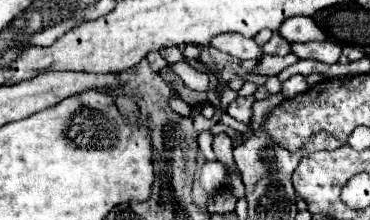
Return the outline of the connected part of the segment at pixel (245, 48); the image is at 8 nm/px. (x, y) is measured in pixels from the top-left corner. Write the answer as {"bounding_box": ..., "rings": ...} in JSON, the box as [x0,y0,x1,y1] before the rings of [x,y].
{"bounding_box":[210,34,264,60],"rings":[[[220,34],[218,38],[212,38],[210,42],[222,52],[228,52],[240,60],[260,60],[264,56],[262,46],[256,44],[254,38],[244,38],[240,34]]]}

